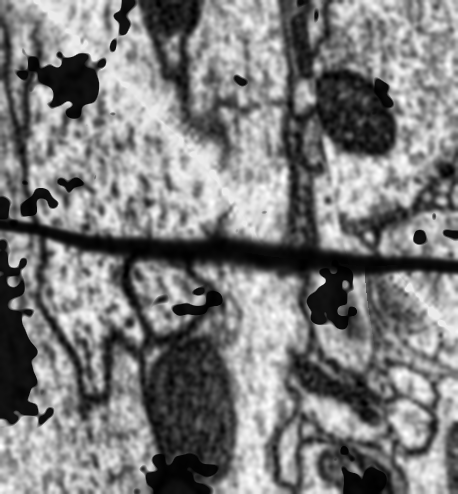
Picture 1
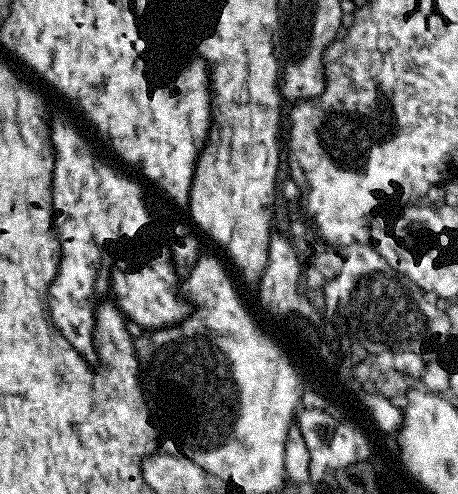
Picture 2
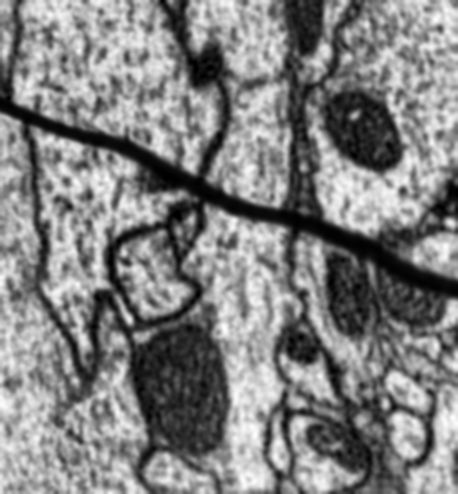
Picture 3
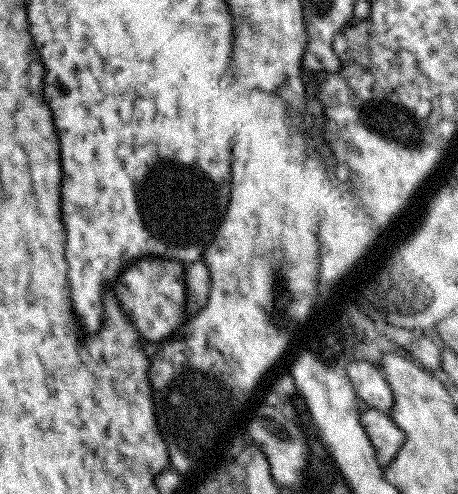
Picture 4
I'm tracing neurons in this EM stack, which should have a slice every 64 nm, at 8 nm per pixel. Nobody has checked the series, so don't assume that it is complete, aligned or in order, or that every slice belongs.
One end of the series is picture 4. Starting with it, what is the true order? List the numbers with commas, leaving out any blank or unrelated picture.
4, 2, 3, 1

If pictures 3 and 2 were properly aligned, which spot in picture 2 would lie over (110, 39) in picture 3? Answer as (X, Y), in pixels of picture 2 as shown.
(95, 58)

